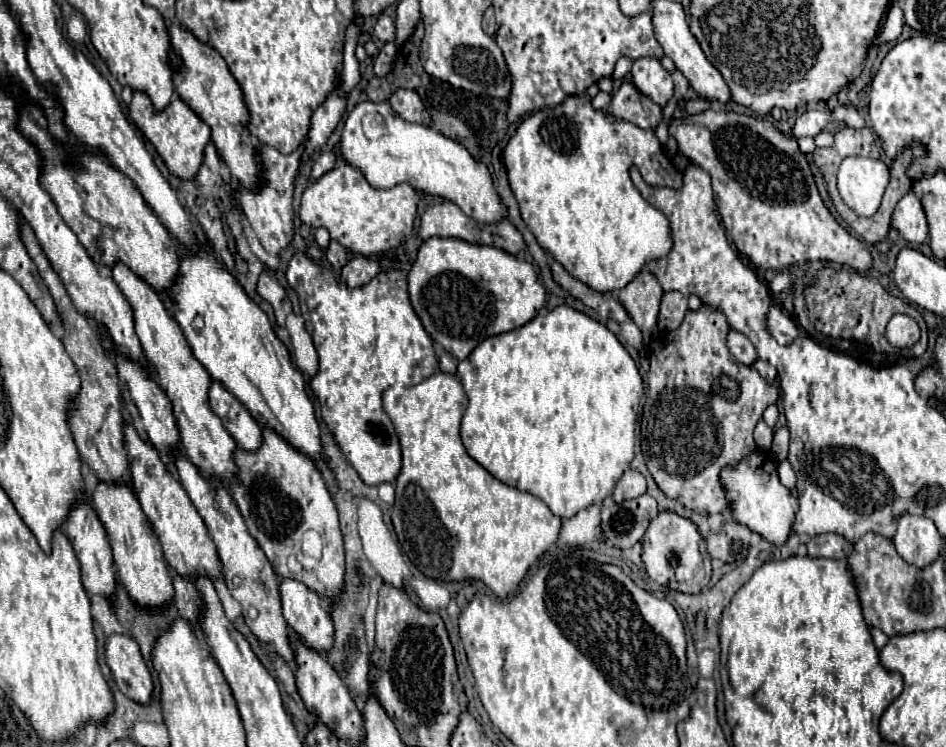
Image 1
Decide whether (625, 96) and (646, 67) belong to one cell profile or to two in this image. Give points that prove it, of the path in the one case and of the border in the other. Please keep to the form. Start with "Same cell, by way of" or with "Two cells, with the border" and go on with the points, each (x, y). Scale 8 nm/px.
Two cells, with the border (629, 80), (633, 82), (634, 87), (642, 95), (646, 95), (648, 99), (651, 99), (662, 108)

